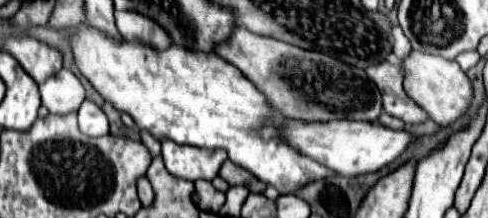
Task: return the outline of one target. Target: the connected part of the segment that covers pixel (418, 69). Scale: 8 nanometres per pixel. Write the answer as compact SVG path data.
M412 50L402 62L402 70L404 70L406 94L416 104L420 104L422 110L426 110L430 120L438 122L440 126L450 126L470 106L472 84L470 84L468 76L462 72L462 68L458 66L458 62L450 62L450 60L440 58L440 56Z

